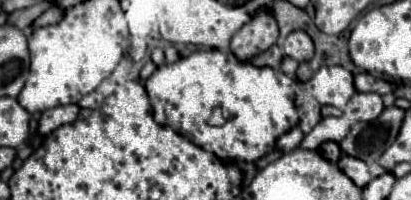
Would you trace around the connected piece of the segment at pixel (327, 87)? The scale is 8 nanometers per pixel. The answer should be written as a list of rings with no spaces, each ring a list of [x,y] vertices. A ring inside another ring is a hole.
[[[322,66],[308,82],[304,82],[304,90],[322,106],[344,108],[354,94],[352,74],[342,66]]]

